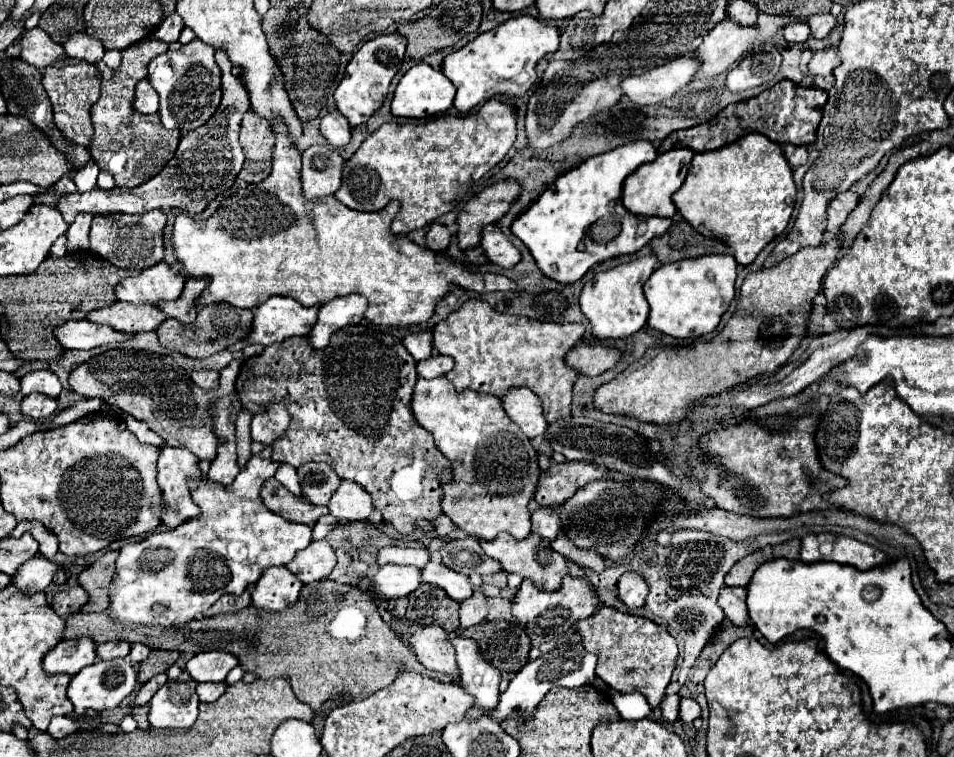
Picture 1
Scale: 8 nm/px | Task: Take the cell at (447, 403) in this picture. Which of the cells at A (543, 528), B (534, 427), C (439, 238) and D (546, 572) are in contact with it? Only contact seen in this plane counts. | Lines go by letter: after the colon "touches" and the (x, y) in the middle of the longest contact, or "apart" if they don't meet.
A: touches (531, 522)
B: touches (512, 421)
C: apart
D: touches (507, 533)

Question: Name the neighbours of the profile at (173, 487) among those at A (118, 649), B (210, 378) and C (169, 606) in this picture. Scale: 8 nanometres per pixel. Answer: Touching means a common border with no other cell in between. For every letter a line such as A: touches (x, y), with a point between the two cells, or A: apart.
A: apart
B: apart
C: touches (192, 500)

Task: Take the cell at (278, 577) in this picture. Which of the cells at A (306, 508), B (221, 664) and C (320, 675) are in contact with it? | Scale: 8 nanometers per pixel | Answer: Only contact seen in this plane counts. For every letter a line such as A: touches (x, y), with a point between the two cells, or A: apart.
A: apart
B: apart
C: touches (279, 610)

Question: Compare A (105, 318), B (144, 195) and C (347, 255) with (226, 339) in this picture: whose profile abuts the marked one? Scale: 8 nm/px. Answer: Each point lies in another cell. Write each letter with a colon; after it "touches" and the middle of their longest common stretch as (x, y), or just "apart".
A: touches (160, 323)
B: apart
C: touches (228, 304)

